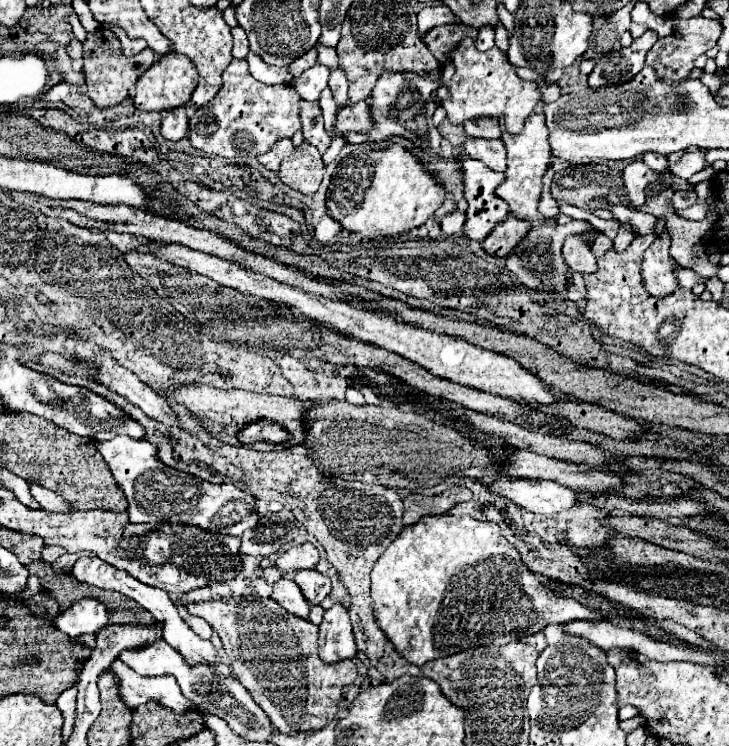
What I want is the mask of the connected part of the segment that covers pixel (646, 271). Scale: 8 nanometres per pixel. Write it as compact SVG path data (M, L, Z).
M660 234L652 248L644 252L644 262L642 262L642 278L646 284L646 290L652 296L666 296L678 288L678 280L672 274L672 264L674 258L668 256L670 248L670 234Z

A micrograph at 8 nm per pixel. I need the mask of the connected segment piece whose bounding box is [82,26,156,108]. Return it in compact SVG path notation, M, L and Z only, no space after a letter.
M98 26L96 32L88 32L82 46L84 46L84 74L86 74L86 84L88 84L88 96L94 100L98 108L120 104L130 94L136 80L156 60L156 54L150 48L138 52L136 56L124 56L120 48L120 40L106 26Z

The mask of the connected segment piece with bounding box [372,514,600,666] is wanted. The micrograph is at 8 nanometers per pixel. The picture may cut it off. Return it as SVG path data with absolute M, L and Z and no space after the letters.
M452 514L422 516L416 524L402 528L372 568L372 600L378 626L396 650L418 666L472 646L500 648L552 622L600 620L600 612L592 612L592 608L584 608L584 604L576 604L576 600L564 600L564 596L556 596L548 584L542 584L522 562L518 550L502 536L496 522Z

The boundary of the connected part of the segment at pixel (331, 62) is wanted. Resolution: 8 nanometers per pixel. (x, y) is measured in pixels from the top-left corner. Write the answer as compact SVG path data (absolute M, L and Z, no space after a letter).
M316 44L316 50L318 50L318 62L326 64L330 70L334 70L338 66L338 56L336 56L336 50L334 48L328 48L324 44Z

